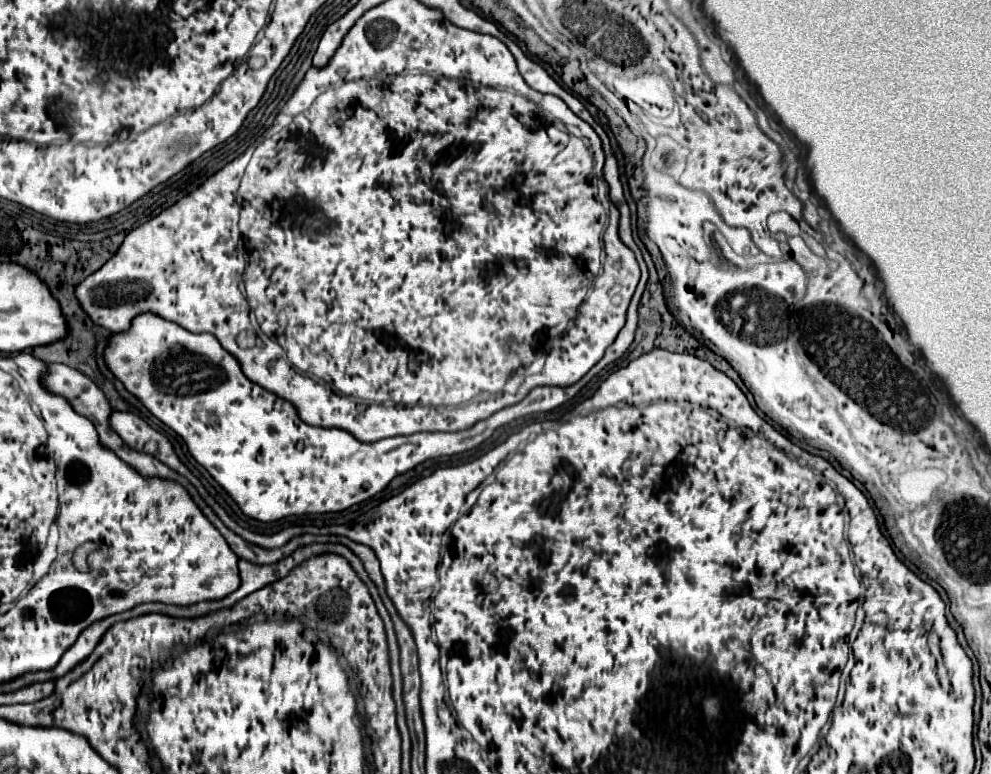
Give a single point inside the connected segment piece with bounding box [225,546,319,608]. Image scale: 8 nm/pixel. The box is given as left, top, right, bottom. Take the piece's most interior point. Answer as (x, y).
(253, 578)

